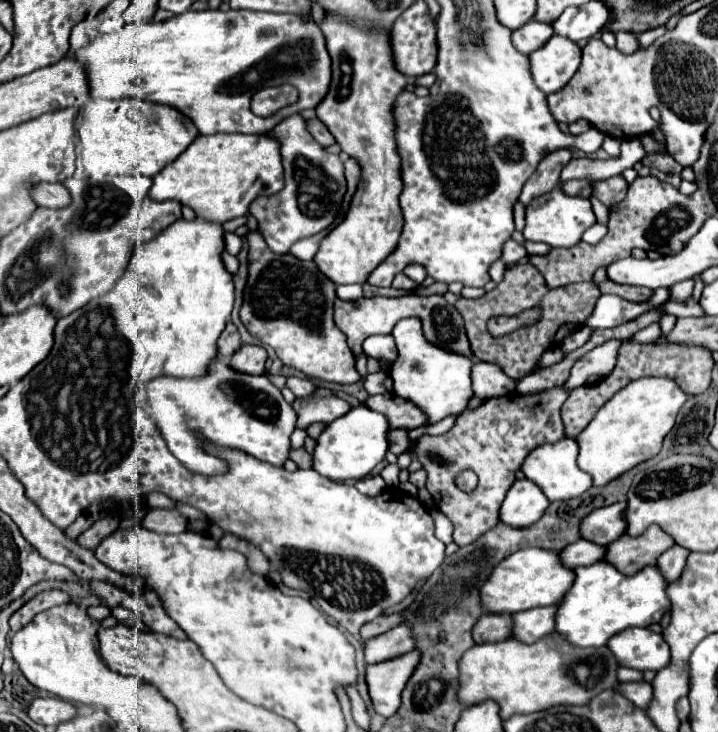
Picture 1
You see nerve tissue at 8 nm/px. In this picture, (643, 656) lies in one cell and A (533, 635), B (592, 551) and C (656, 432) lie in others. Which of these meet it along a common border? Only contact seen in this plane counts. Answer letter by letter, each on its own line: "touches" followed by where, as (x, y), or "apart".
A: apart
B: apart
C: apart

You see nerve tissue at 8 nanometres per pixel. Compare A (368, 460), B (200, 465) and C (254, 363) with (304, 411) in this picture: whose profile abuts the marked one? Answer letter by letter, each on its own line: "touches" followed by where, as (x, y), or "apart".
A: touches (339, 416)
B: touches (296, 414)
C: apart

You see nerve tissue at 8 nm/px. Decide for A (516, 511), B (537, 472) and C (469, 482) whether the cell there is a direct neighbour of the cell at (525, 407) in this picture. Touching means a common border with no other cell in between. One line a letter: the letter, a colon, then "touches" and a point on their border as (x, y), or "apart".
A: touches (503, 501)
B: touches (540, 444)
C: touches (462, 488)

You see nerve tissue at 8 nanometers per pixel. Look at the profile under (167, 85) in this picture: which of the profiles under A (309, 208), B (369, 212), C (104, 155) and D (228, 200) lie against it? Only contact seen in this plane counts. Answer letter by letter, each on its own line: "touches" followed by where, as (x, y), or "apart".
A: touches (281, 120)
B: touches (325, 41)
C: touches (154, 102)
D: touches (232, 133)

